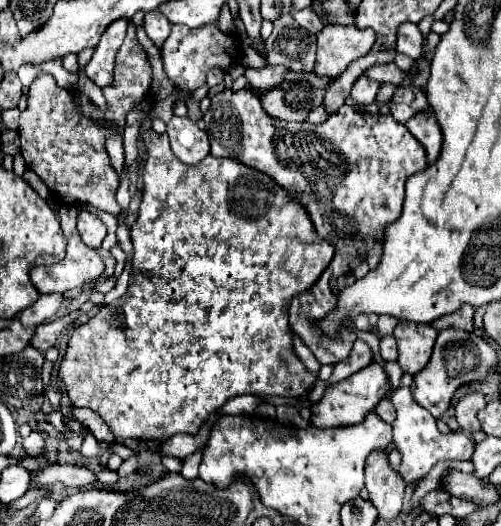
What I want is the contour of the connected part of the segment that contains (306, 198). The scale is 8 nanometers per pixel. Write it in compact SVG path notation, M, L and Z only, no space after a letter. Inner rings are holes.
M225 89L213 95L209 111L203 115L203 121L211 141L213 157L229 157L265 173L281 189L287 191L289 201L299 203L307 211L319 237L335 247L335 257L331 263L335 263L337 273L351 273L365 259L373 241L383 241L387 221L395 221L401 215L407 177L427 167L421 143L393 115L361 115L349 105L343 105L321 125L295 123L295 133L281 133L281 121L271 119L263 111L259 99L251 89Z

